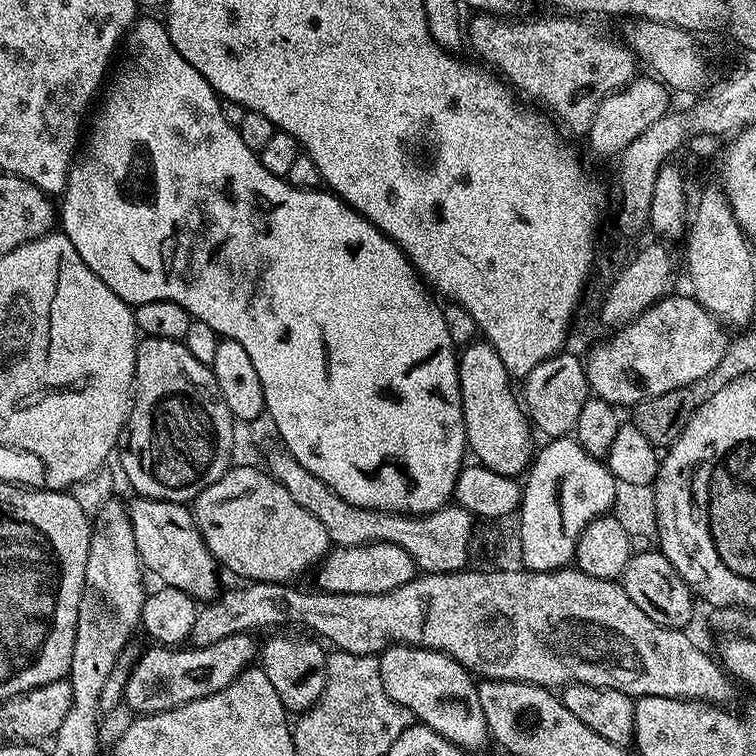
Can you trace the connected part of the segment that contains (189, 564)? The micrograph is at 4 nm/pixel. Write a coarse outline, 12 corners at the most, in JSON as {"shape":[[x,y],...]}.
{"shape":[[127,501],[140,563],[197,602],[221,591],[188,504]]}

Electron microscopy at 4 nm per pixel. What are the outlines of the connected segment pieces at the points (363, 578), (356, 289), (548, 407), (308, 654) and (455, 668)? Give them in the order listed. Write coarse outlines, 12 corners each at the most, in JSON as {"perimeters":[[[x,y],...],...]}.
{"perimeters":[[[390,542],[333,547],[315,587],[382,594],[418,574]],[[152,14],[58,216],[258,370],[281,445],[424,516],[466,463],[407,254],[270,174]],[[568,351],[522,380],[537,433],[575,433],[590,399],[585,361]],[[272,636],[259,667],[282,706],[303,714],[326,686],[325,645]],[[393,644],[382,690],[460,748],[489,743],[477,681],[454,657]]]}

